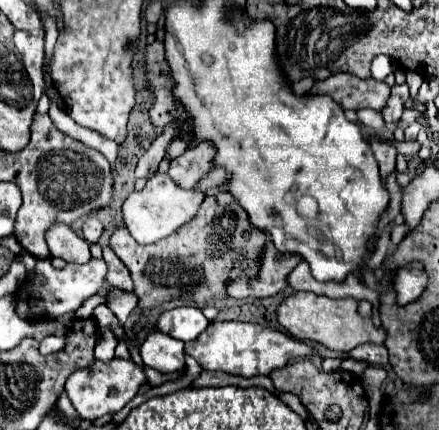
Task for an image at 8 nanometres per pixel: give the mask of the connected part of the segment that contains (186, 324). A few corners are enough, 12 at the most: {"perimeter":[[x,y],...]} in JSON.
{"perimeter":[[195,306],[163,312],[155,326],[177,340],[195,340],[209,320]]}

